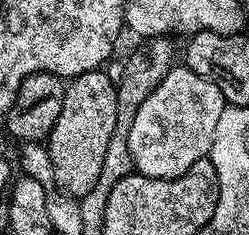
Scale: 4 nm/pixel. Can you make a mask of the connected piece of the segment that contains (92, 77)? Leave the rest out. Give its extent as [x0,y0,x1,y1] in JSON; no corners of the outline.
[47,69,116,199]

